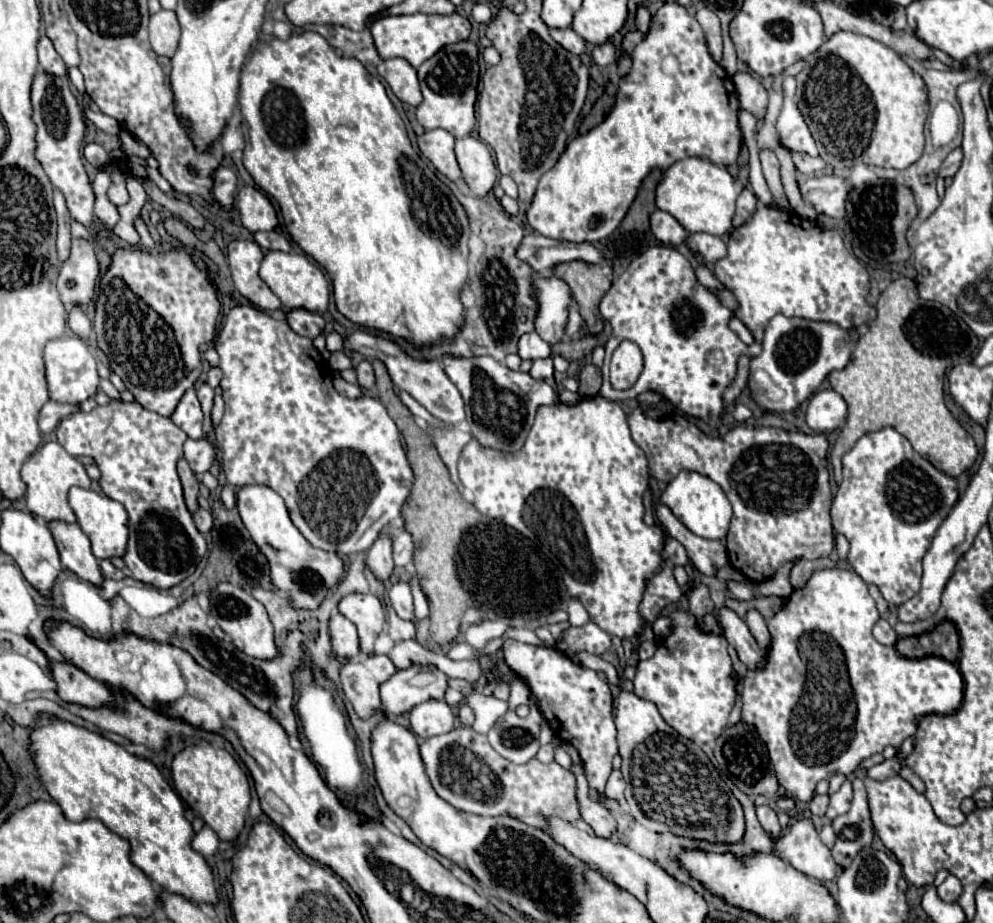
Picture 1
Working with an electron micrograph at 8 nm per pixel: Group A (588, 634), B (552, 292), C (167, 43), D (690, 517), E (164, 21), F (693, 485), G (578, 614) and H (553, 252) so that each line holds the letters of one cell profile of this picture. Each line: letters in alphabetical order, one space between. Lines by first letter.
A
B
C E
D F
G
H

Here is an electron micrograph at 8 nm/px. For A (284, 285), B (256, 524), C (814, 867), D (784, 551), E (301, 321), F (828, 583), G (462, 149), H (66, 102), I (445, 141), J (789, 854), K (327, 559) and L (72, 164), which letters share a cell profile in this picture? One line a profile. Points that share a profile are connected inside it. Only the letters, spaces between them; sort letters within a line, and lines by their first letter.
A
B K
C J
D
E
F
G
H L
I

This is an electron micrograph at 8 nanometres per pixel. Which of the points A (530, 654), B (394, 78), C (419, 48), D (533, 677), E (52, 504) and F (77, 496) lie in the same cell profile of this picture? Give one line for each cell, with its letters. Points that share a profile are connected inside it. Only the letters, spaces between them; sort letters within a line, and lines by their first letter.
A D
B
C
E
F

